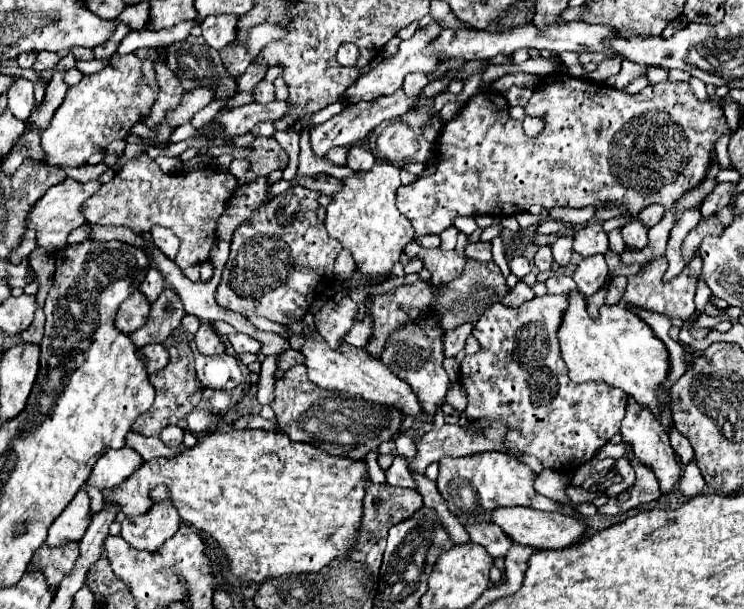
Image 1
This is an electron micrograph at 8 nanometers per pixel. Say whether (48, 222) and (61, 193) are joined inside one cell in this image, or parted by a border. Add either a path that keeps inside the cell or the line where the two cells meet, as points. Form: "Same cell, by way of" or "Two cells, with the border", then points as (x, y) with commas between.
Same cell, by way of (53, 208)

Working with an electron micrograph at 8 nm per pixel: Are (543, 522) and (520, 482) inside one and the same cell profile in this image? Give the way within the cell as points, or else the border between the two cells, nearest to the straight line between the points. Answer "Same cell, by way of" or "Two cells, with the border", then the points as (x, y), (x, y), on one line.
Two cells, with the border (492, 522), (493, 511), (496, 511), (499, 507), (523, 506), (530, 507), (534, 510), (548, 511), (551, 513), (565, 511)

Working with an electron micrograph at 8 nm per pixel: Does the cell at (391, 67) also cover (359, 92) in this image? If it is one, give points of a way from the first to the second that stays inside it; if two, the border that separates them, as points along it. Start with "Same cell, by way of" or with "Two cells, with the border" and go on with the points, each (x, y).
Same cell, by way of (377, 84)

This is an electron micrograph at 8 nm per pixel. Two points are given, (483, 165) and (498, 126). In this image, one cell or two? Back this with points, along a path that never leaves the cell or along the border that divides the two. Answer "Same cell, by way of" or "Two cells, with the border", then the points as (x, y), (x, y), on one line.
Same cell, by way of (483, 157)

